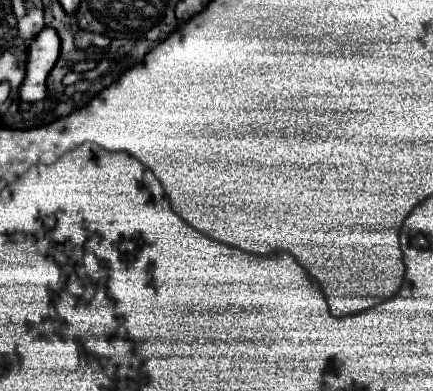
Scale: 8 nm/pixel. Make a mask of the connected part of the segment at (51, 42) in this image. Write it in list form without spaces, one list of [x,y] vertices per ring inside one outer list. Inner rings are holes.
[[[45,27],[28,46],[25,78],[19,87],[21,101],[35,103],[45,97],[45,81],[59,59],[61,41],[55,29]]]

